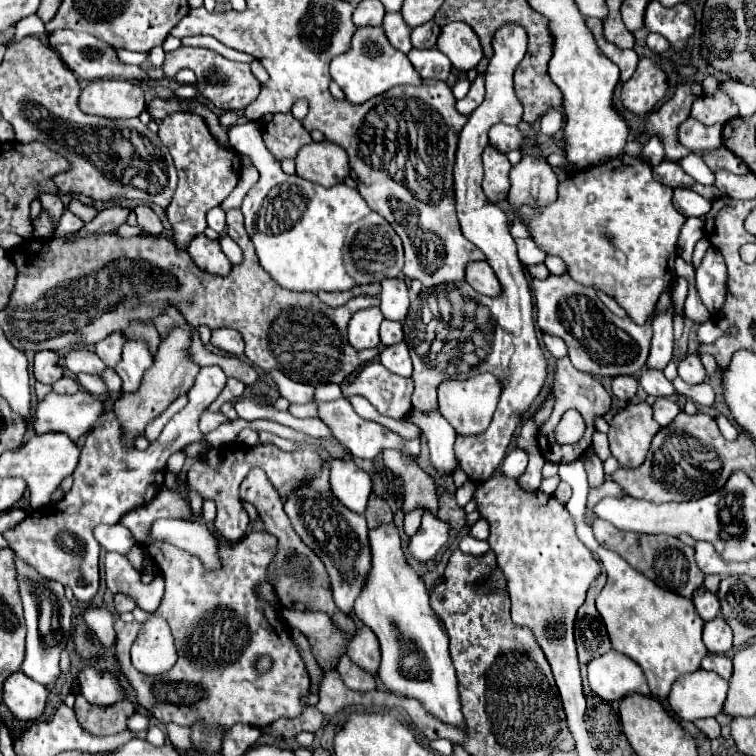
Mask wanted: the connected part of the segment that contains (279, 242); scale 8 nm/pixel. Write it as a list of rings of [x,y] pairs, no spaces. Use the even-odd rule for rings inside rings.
[[[236,124],[228,130],[230,146],[248,156],[260,172],[258,184],[246,194],[242,212],[262,268],[288,290],[342,292],[360,284],[396,278],[404,266],[402,240],[376,214],[356,188],[318,186],[298,174],[284,174],[262,142],[258,124]]]

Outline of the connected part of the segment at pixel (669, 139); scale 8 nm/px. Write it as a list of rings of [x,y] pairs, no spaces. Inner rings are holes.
[[[696,82],[680,84],[676,88],[676,94],[670,100],[666,100],[656,112],[652,112],[648,116],[648,120],[646,120],[648,136],[660,134],[664,148],[666,148],[666,160],[682,160],[684,156],[690,154],[690,150],[686,150],[682,144],[678,144],[676,130],[684,120],[688,120],[692,102],[702,96],[704,96],[704,92],[702,92],[700,84],[696,84]]]

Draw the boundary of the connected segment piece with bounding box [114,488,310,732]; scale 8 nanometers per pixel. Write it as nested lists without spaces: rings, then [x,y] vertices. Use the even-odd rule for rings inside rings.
[[[162,488],[148,504],[134,508],[132,512],[124,514],[120,518],[120,524],[124,524],[136,544],[144,548],[148,558],[154,562],[154,566],[160,570],[164,582],[166,582],[166,592],[160,604],[160,614],[168,620],[174,644],[178,650],[178,660],[172,670],[158,674],[158,676],[148,676],[138,672],[132,662],[130,662],[130,646],[138,634],[140,624],[124,624],[120,618],[116,622],[116,670],[122,674],[128,682],[128,686],[134,690],[136,704],[146,708],[160,724],[180,724],[180,726],[190,726],[196,722],[204,722],[208,732],[216,730],[228,730],[236,722],[250,724],[254,728],[264,728],[272,724],[278,718],[296,718],[304,708],[300,704],[300,696],[308,690],[310,686],[310,676],[306,672],[306,666],[292,642],[292,632],[286,620],[282,620],[282,614],[278,612],[276,606],[266,602],[256,594],[256,588],[264,582],[268,582],[268,566],[274,560],[276,552],[276,538],[268,532],[250,532],[236,544],[226,544],[222,548],[222,560],[224,566],[220,572],[206,572],[200,564],[200,560],[168,542],[154,542],[148,540],[148,530],[152,524],[160,518],[182,518],[190,520],[192,512],[188,502],[178,494]],[[260,656],[268,656],[272,660],[272,668],[268,672],[258,672],[256,662]]]

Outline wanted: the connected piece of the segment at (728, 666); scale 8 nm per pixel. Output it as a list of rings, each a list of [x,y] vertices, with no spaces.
[[[706,654],[706,658],[702,660],[702,668],[704,670],[714,670],[722,678],[730,680],[730,676],[732,676],[732,658],[724,656],[724,654]]]

